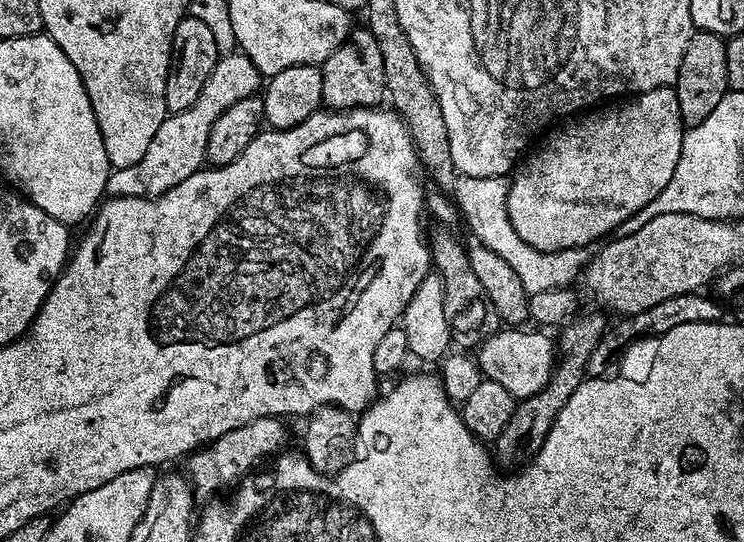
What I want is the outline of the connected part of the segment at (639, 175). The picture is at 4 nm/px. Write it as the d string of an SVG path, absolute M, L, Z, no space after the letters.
M675 87L655 88L649 92L633 95L631 98L621 99L619 102L609 103L599 110L588 110L583 114L576 114L571 118L565 119L563 123L553 127L543 137L543 140L545 139L544 145L540 149L537 147L511 173L511 184L509 186L508 201L506 202L506 214L508 215L508 223L511 231L516 231L514 233L515 239L520 240L527 247L535 248L537 253L566 251L567 248L584 247L587 244L595 245L597 242L603 241L605 237L614 232L619 224L624 224L632 215L638 214L647 203L658 198L662 190L665 190L666 182L670 182L670 178L674 178L674 166L678 166L678 158L680 157L681 135L682 125L680 123L680 111L678 110L678 98L676 97Z

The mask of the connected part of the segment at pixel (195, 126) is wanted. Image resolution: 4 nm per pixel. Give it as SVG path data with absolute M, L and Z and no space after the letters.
M237 50L221 55L217 60L210 78L202 86L202 94L198 94L198 102L190 106L190 110L173 112L164 117L162 126L158 126L158 134L150 142L146 154L134 166L118 168L108 173L109 197L114 196L146 196L155 198L166 194L178 182L186 182L190 174L205 167L208 155L208 135L222 110L234 106L238 98L257 95L262 88L260 71L250 62L250 58Z

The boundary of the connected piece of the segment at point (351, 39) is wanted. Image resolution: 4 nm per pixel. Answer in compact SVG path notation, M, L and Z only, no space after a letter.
M353 27L342 46L338 46L338 50L326 58L320 73L322 98L329 109L375 108L381 103L380 99L385 99L382 50L378 50L378 42L374 42L374 34L367 27Z

